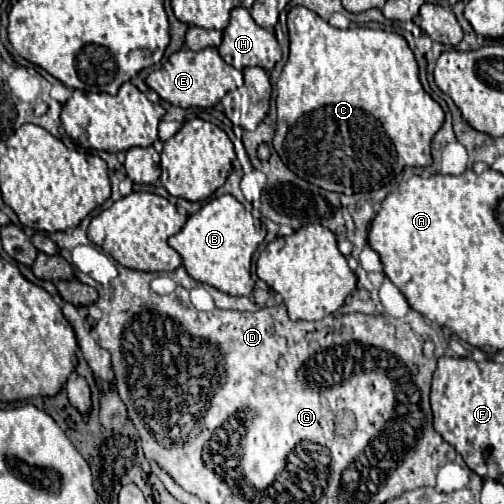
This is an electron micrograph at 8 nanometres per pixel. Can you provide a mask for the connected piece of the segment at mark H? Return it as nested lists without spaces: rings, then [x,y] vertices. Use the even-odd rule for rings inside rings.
[[[241,6],[231,10],[231,22],[223,30],[219,54],[237,70],[247,66],[273,70],[275,62],[281,60],[281,48],[275,34],[257,26],[249,10]]]

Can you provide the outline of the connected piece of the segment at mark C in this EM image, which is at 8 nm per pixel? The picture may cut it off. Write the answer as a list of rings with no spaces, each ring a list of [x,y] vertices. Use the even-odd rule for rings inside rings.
[[[295,6],[289,10],[287,26],[289,26],[291,52],[289,52],[289,60],[283,66],[283,72],[277,80],[277,128],[275,128],[273,146],[275,146],[277,154],[281,156],[281,160],[285,162],[285,166],[293,174],[299,174],[299,178],[303,178],[319,188],[331,190],[331,192],[355,194],[355,192],[371,192],[371,190],[383,188],[405,166],[429,166],[433,162],[429,144],[431,144],[431,138],[435,136],[435,132],[441,128],[445,114],[443,114],[443,108],[423,90],[423,86],[419,82],[419,70],[417,70],[415,56],[403,36],[399,36],[395,32],[385,32],[385,30],[371,30],[365,26],[351,26],[347,30],[339,30],[339,28],[329,26],[323,18],[319,18],[313,10],[309,10],[305,6]]]

